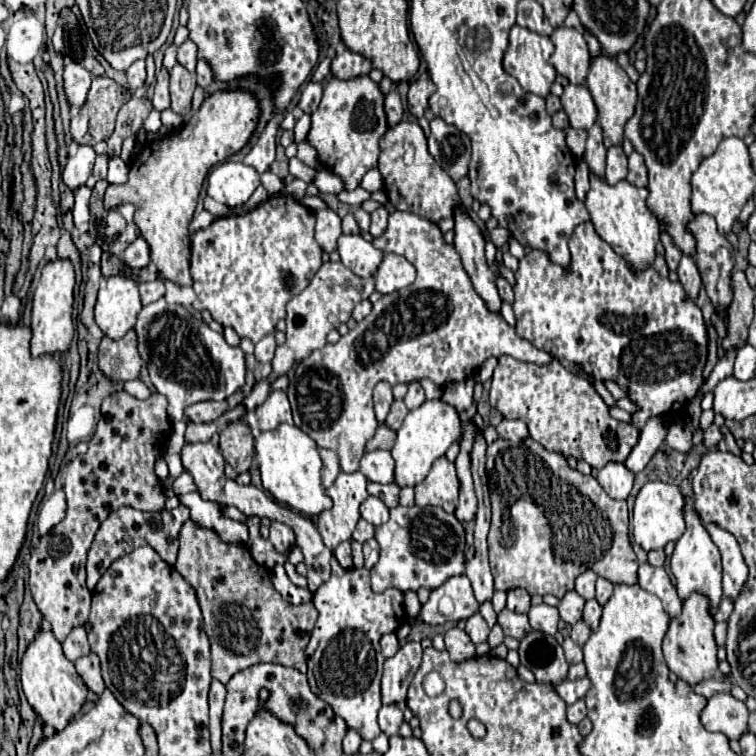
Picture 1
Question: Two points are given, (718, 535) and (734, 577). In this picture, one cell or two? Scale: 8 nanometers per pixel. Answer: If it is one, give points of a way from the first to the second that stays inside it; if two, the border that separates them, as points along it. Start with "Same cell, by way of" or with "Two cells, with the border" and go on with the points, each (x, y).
Same cell, by way of (733, 547)

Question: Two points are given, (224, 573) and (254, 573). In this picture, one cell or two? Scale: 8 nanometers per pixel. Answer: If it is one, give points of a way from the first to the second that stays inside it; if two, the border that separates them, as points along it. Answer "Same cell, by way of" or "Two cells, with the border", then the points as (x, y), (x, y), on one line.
Same cell, by way of (239, 577)

